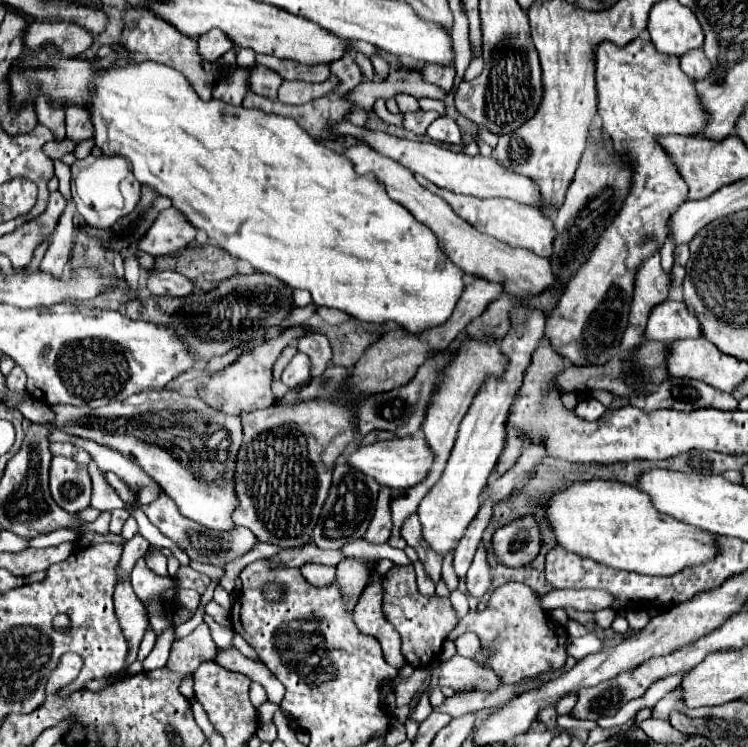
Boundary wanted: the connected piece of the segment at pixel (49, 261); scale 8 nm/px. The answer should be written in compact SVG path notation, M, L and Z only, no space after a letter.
M74 203L66 205L54 235L50 237L46 255L40 263L40 267L52 275L62 275L70 263L72 247L74 247L74 213L76 213Z

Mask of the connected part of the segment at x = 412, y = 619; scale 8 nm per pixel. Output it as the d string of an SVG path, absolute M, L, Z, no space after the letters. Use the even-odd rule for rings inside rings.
M396 565L388 571L386 577L380 577L378 573L372 573L370 583L374 581L382 581L384 587L384 615L386 619L398 629L401 638L401 651L408 664L414 667L426 665L430 663L430 659L434 659L440 653L440 647L446 639L446 635L458 625L458 615L450 603L448 597L426 597L420 595L418 587L416 587L416 573L412 565ZM403 639L410 639L410 651L403 651Z

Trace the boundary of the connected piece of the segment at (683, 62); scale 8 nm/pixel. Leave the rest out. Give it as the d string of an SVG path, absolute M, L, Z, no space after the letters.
M690 51L688 55L680 57L680 67L682 71L690 77L690 79L706 79L712 71L712 63L708 61L708 57L704 55L704 51Z

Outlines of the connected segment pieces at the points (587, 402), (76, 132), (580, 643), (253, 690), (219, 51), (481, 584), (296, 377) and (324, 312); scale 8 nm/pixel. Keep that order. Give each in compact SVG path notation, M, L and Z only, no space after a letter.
M582 399L578 401L574 413L584 421L598 421L606 413L606 407L596 399Z
M70 103L66 109L66 135L80 143L82 139L88 139L94 133L92 127L92 115L84 103Z
M588 633L588 635L584 635L584 637L572 639L572 641L568 643L568 647L566 647L566 653L568 653L570 657L574 657L576 661L580 661L582 657L586 657L586 655L590 655L590 653L596 653L596 651L600 651L602 647L604 647L604 641L598 639L596 635L592 635L592 633Z
M252 683L252 687L250 687L250 701L252 701L252 705L254 705L256 709L266 701L266 691L264 691L262 685Z
M212 29L208 33L204 33L200 39L198 39L198 51L200 55L206 59L206 61L216 61L220 59L226 51L234 49L234 43L228 39L228 35L220 29Z
M480 541L478 551L474 555L474 561L472 561L472 565L468 569L468 575L466 575L468 593L474 595L474 597L484 597L484 593L490 587L490 581L492 581L492 573L490 573L488 557L486 557L486 549L484 549L484 545Z
M300 353L290 361L290 365L282 373L282 381L290 387L302 387L304 383L310 381L310 371L308 371L308 357L300 357Z
M316 307L316 313L330 325L340 325L344 321L348 321L348 315L344 315L344 311L336 311L336 309L328 309L328 307Z

